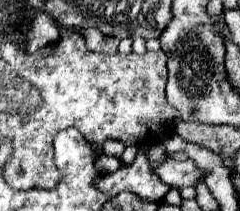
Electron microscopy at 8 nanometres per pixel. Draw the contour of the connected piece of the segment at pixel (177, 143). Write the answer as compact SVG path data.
M179 135L167 137L167 139L163 139L161 143L163 143L163 145L167 145L167 151L169 151L169 155L173 155L175 151L185 151L185 147L187 147L187 141L183 141Z

